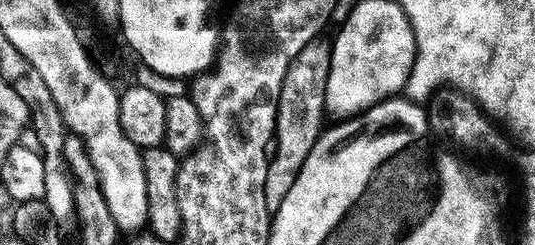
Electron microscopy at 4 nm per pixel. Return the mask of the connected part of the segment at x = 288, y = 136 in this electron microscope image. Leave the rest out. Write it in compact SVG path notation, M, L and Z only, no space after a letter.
M316 40L305 44L305 48L297 52L281 84L281 96L275 117L273 153L265 172L265 204L272 212L281 204L281 200L285 200L289 188L293 188L293 180L297 180L301 164L305 164L309 152L313 152L313 144L317 144L325 129L325 84L329 80L331 67L331 42L323 41Z

